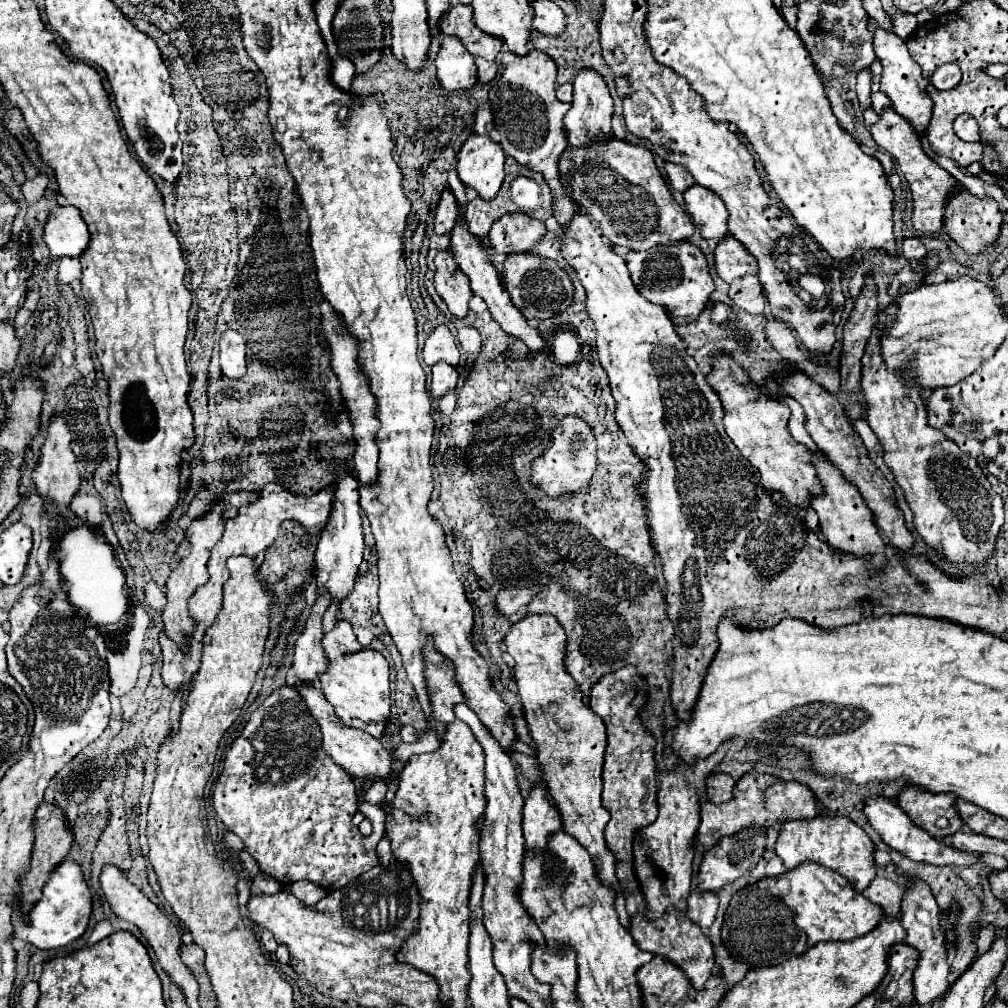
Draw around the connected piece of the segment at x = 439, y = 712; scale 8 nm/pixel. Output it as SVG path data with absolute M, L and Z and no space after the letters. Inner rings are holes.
M425 645L425 657L429 657L429 697L433 697L433 717L437 721L453 723L455 705L465 702L461 689L453 681L453 671L441 653L433 653L433 645Z

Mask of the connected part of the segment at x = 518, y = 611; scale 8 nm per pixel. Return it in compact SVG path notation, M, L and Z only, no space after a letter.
M541 585L535 587L507 587L501 589L497 595L497 609L503 617L509 617L509 621L517 621L525 615L525 607L533 599L533 593L541 589Z

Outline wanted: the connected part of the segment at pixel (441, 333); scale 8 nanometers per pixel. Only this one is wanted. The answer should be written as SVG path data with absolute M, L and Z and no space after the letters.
M439 325L425 341L423 361L431 367L439 361L445 361L453 367L459 365L459 349L455 345L455 337L447 325Z

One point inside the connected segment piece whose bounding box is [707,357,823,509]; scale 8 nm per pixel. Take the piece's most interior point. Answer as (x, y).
(757, 426)

